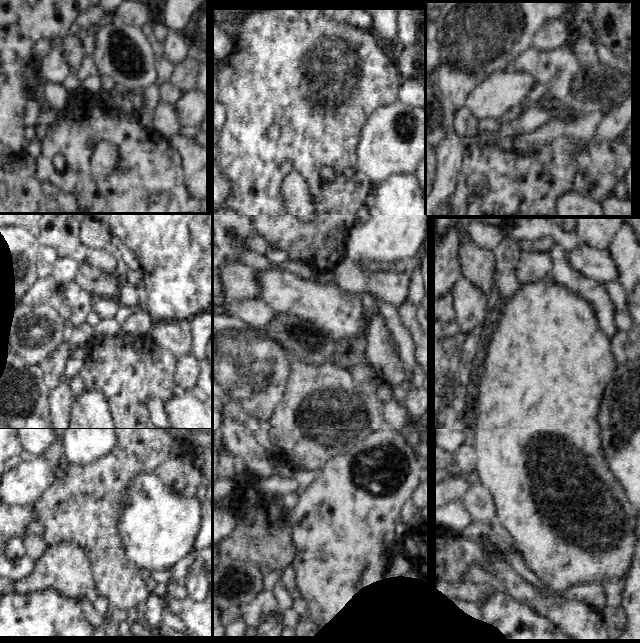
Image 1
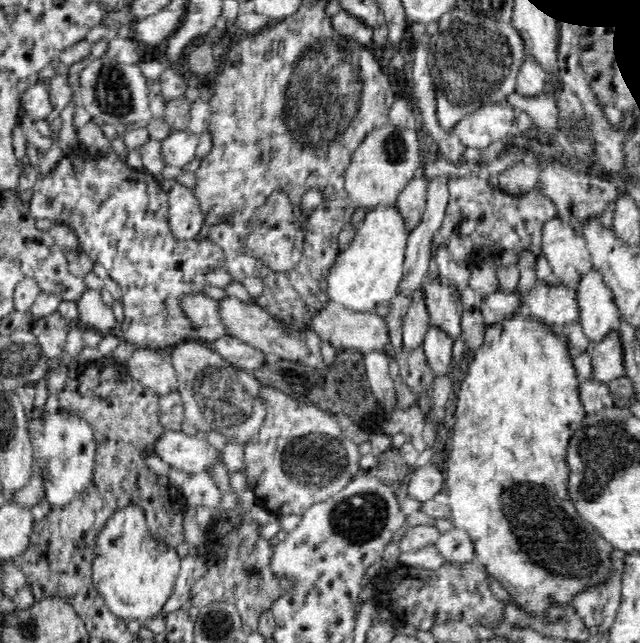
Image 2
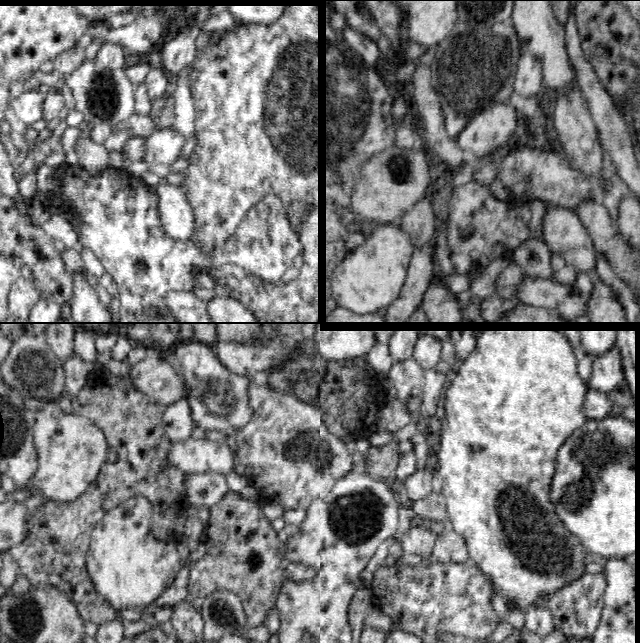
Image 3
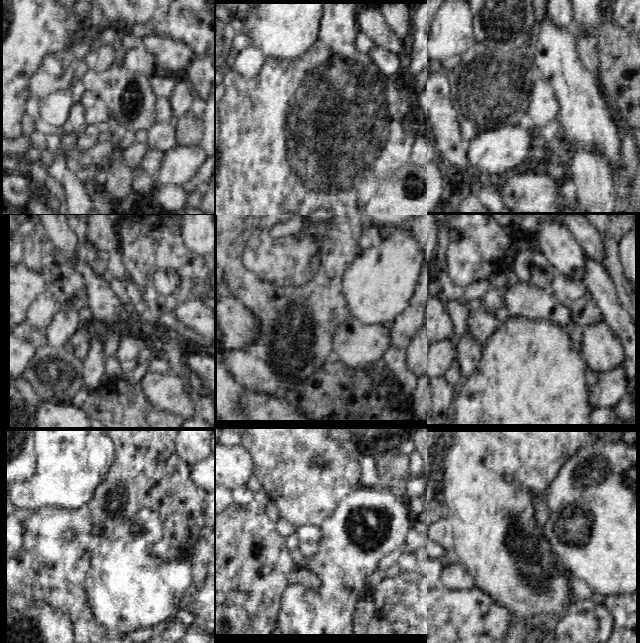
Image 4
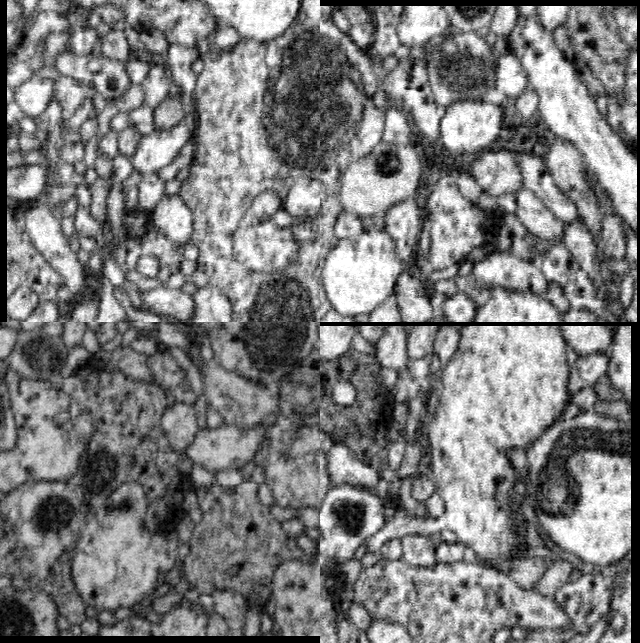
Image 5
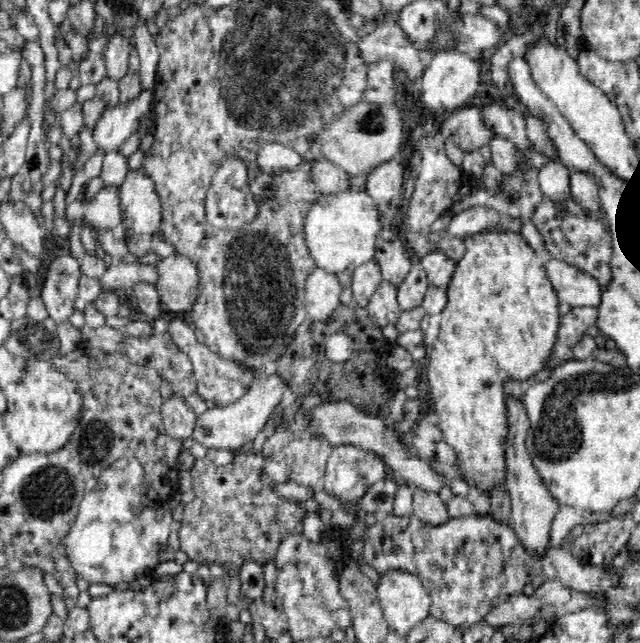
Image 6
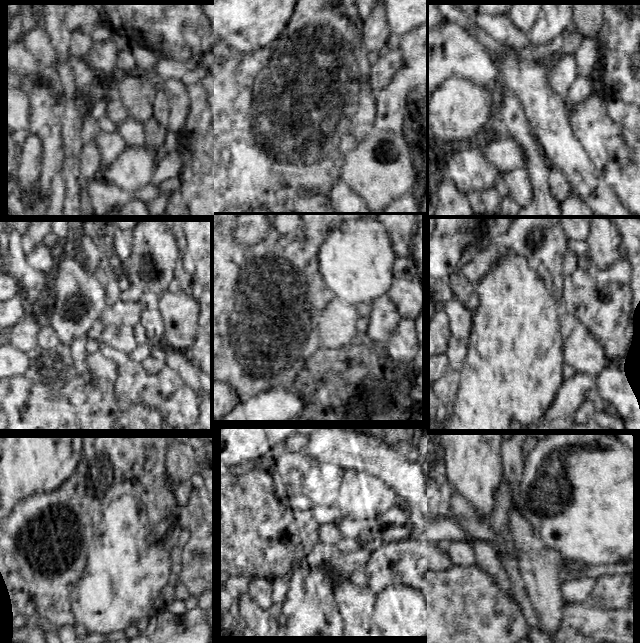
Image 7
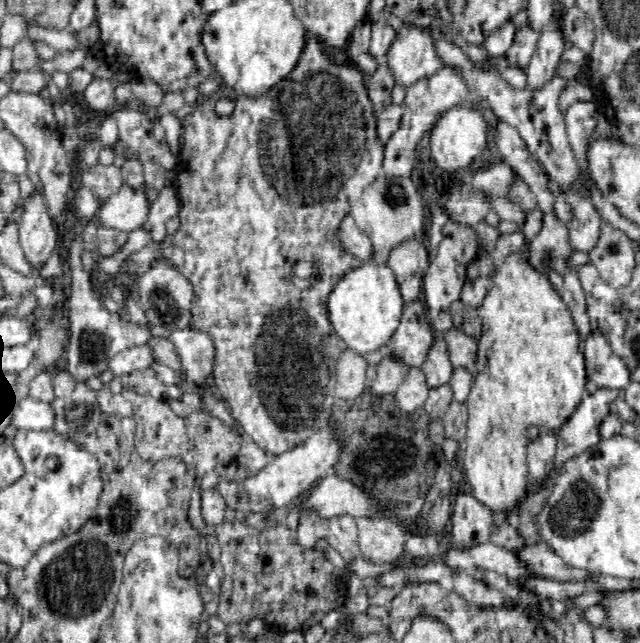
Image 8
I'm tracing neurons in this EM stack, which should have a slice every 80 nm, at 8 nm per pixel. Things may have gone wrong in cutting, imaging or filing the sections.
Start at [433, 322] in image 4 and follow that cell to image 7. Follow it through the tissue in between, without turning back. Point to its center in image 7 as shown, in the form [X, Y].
[407, 293]

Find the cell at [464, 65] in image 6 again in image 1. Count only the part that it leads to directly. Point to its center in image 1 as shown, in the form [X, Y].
[490, 100]

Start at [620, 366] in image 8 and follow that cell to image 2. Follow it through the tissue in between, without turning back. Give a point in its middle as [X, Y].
[597, 313]

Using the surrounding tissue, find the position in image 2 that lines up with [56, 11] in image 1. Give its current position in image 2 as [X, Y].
[43, 50]

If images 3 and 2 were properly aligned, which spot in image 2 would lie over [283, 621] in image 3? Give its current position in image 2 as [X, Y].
[279, 627]

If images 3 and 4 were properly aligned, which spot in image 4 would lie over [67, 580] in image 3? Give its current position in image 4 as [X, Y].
[69, 599]

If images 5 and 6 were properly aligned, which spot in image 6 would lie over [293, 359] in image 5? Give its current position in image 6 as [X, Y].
[282, 331]

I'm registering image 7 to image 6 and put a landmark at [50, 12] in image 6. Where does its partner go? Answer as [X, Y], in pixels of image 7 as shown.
[71, 51]

